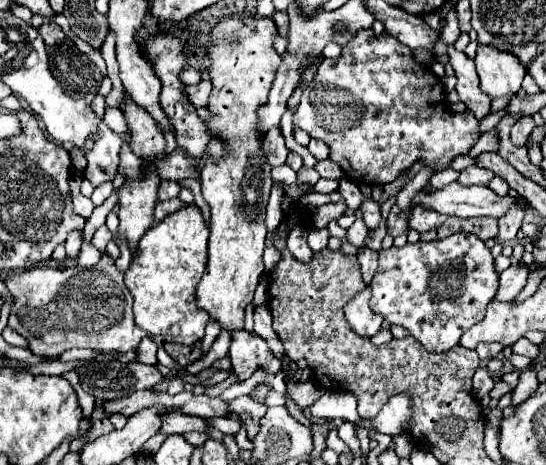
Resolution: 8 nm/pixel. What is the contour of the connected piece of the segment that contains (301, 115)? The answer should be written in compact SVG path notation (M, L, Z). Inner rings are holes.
M362 29L352 43L342 49L338 61L322 61L294 113L294 125L304 129L310 137L324 141L330 147L330 159L356 183L386 185L402 171L410 169L418 159L424 159L426 165L434 163L436 169L444 169L456 155L468 153L476 143L478 121L472 113L450 113L446 109L444 85L436 79L438 77L428 65L414 61L412 51L406 45L400 45L400 41L388 33L376 37L372 29Z

